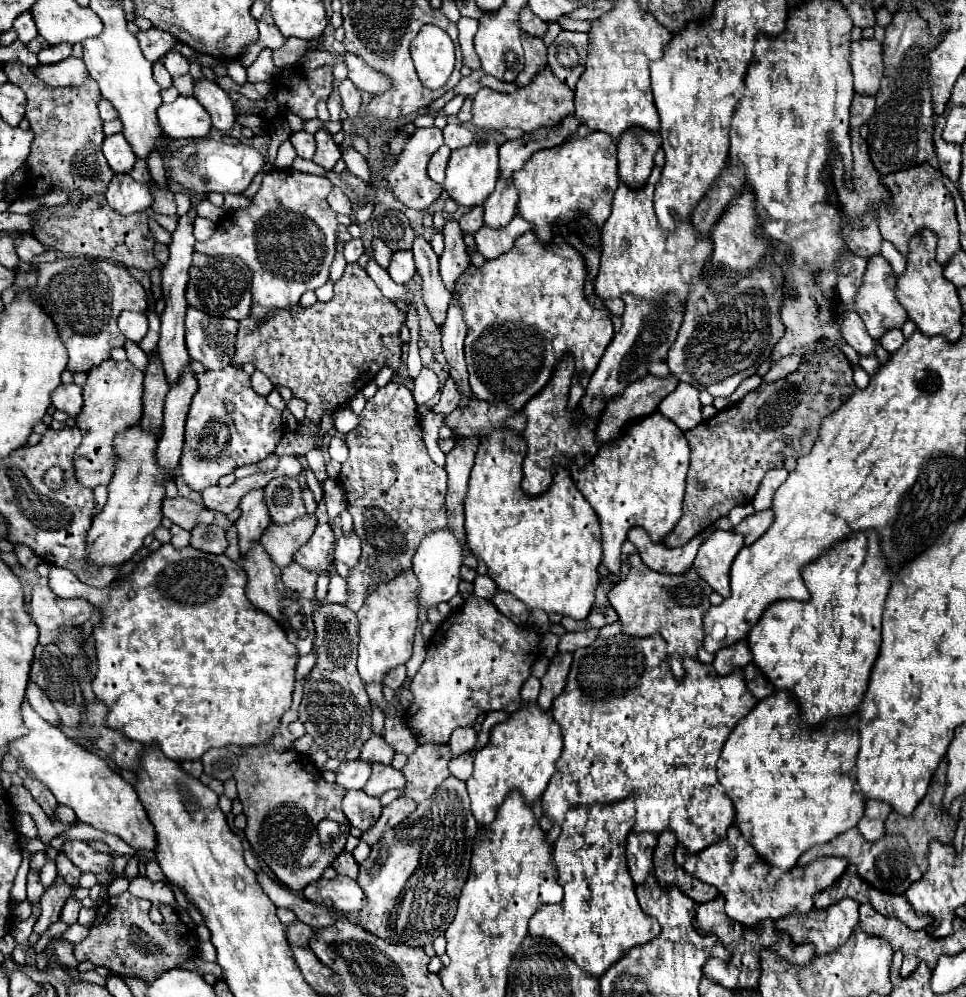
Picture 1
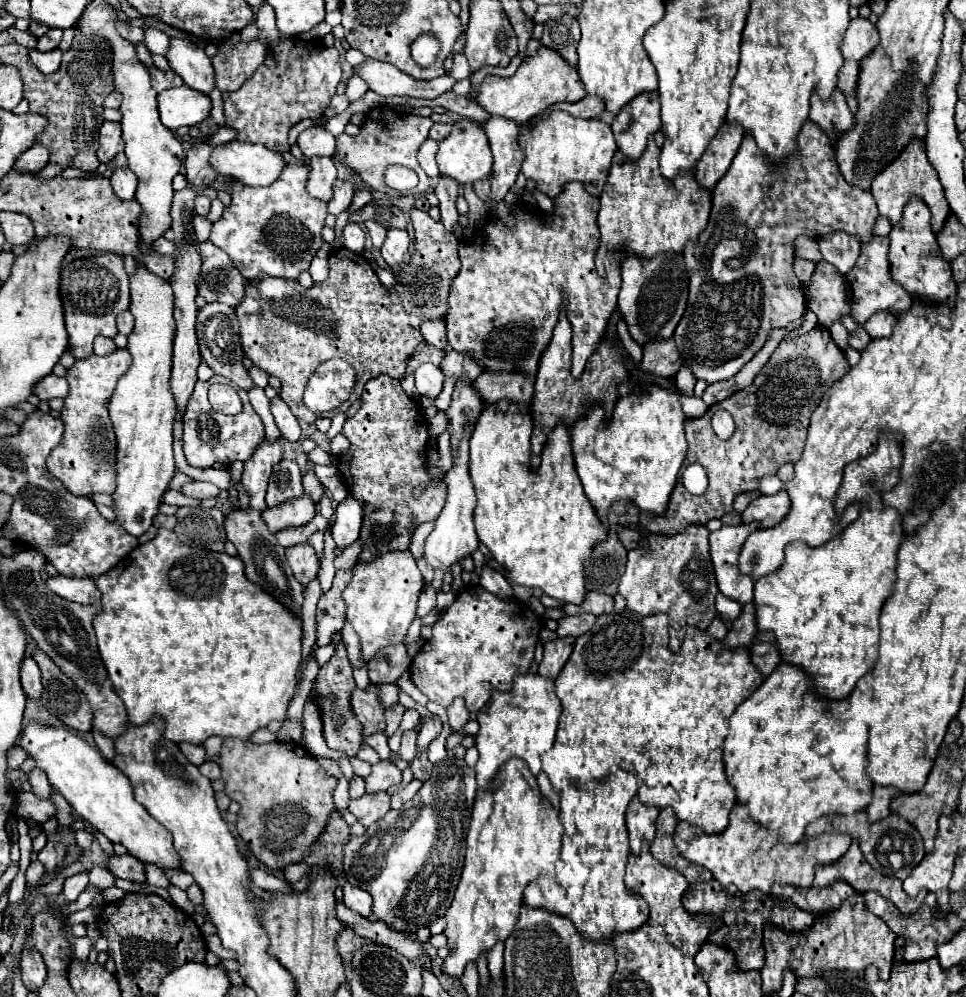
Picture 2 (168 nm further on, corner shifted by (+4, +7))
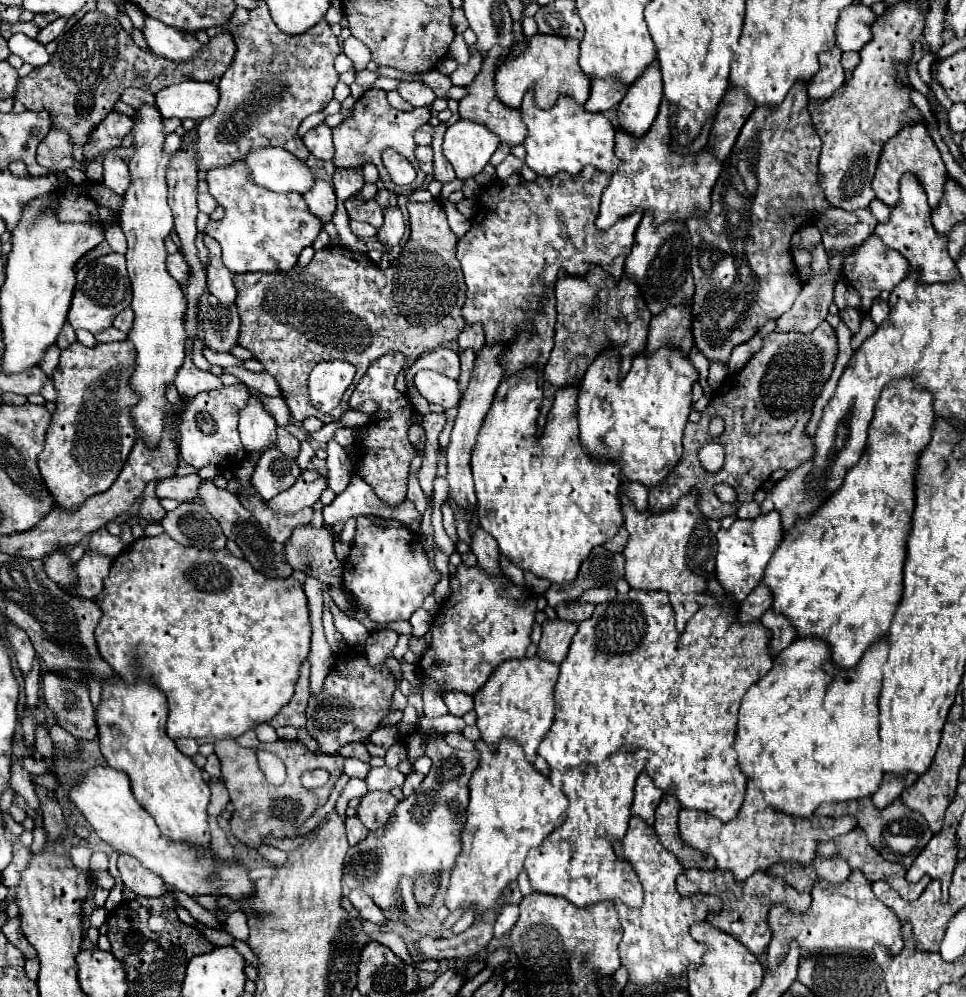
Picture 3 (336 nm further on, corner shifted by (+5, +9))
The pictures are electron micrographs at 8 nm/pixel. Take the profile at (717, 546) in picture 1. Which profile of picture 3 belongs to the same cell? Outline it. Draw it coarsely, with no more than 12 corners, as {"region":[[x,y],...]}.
{"region":[[778,512],[716,534],[716,578],[736,602],[780,538]]}

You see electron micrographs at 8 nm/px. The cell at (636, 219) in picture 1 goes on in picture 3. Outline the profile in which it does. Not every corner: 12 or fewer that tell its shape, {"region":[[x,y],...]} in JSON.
{"region":[[666,100],[646,136],[616,132],[620,166],[598,230],[710,210],[720,162],[670,150]]}

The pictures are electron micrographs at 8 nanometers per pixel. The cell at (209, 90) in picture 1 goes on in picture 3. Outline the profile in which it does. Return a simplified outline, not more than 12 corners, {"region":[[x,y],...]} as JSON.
{"region":[[146,18],[154,54],[188,62],[202,52],[194,34]]}

